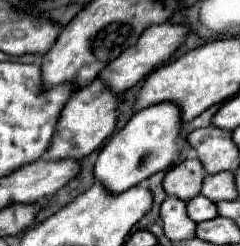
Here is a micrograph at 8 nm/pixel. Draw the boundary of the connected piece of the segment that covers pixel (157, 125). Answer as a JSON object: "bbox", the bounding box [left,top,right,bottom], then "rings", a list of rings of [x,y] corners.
{"bbox":[93,102,181,194],"rings":[[[163,102],[163,104],[149,106],[145,110],[139,110],[103,146],[103,150],[99,152],[99,158],[95,162],[93,176],[111,194],[121,194],[121,192],[141,184],[143,180],[147,180],[155,172],[169,168],[177,160],[177,156],[179,156],[179,144],[177,144],[179,128],[181,128],[181,112],[171,102]]]}

